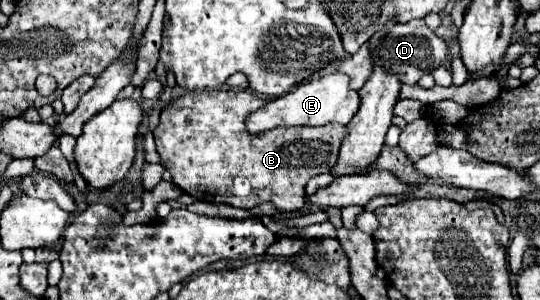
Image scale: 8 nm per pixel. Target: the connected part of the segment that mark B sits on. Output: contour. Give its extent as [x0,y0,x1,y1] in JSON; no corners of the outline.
[154,90,346,210]

